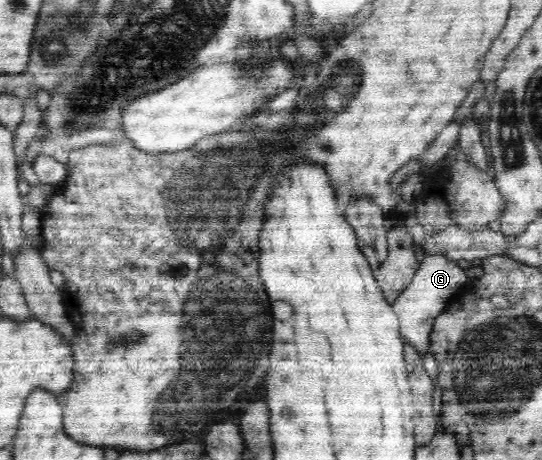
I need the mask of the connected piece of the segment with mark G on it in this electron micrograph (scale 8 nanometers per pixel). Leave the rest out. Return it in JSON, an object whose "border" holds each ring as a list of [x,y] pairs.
{"border":[[[431,255],[423,259],[407,289],[392,303],[394,313],[399,319],[402,338],[408,341],[422,358],[430,351],[429,339],[435,319],[443,313],[448,302],[463,286],[470,283],[458,263],[443,255]]]}

